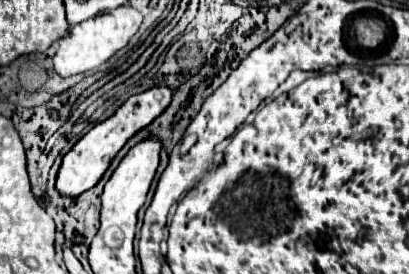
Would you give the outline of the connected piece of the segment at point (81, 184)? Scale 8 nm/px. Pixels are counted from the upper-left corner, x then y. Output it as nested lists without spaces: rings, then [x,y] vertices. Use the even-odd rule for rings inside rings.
[[[151,88],[147,92],[141,92],[137,96],[131,96],[111,118],[107,118],[105,122],[97,124],[93,130],[89,130],[65,156],[63,156],[63,164],[59,168],[57,174],[57,192],[61,196],[79,196],[83,192],[87,192],[89,188],[93,188],[101,176],[105,174],[105,170],[109,168],[111,160],[115,158],[115,154],[123,148],[123,144],[141,128],[145,128],[147,124],[151,124],[167,106],[171,100],[171,90],[169,88]]]

